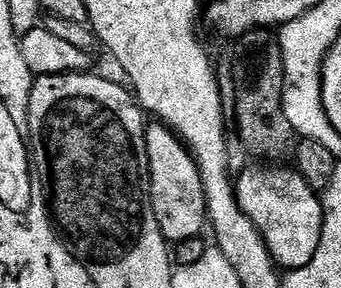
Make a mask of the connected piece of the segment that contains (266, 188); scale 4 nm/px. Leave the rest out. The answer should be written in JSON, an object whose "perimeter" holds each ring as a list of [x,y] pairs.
{"perimeter":[[[268,163],[257,165],[260,165],[257,169],[248,167],[235,178],[238,203],[254,227],[258,227],[270,255],[281,270],[306,267],[306,263],[314,259],[314,251],[318,251],[322,239],[324,207],[321,198],[295,168],[273,167]]]}

